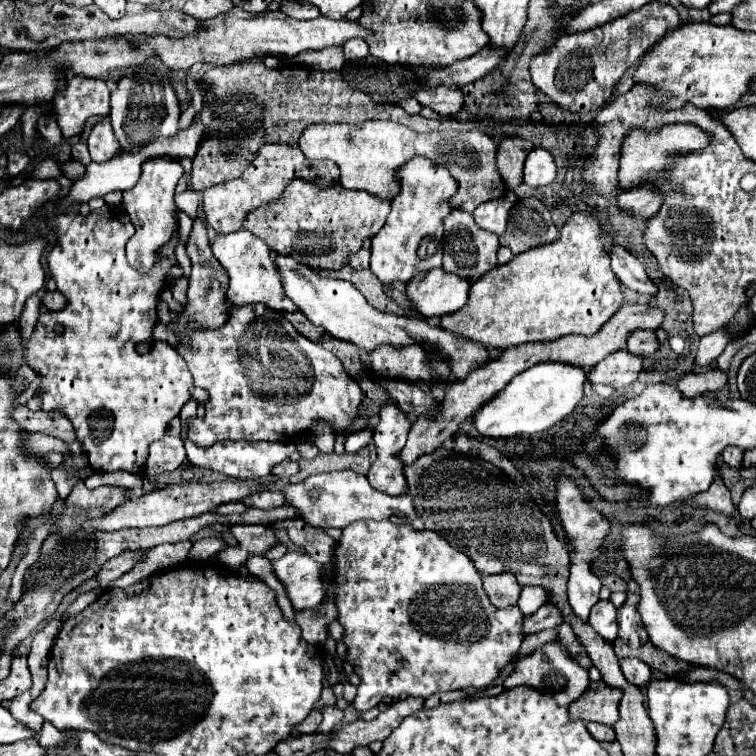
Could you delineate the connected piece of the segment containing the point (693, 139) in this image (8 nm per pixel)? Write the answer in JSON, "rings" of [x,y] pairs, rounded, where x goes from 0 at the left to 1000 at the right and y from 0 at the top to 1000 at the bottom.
{"rings":[[[882,164],[874,167],[869,172],[848,172],[840,169],[835,172],[824,190],[821,190],[821,209],[819,209],[819,249],[821,251],[832,251],[840,249],[845,243],[851,243],[853,238],[858,238],[861,233],[877,230],[882,228],[893,209],[898,204],[909,204],[909,201],[919,201],[919,198],[930,198],[940,190],[940,177],[927,172],[919,164]]]}

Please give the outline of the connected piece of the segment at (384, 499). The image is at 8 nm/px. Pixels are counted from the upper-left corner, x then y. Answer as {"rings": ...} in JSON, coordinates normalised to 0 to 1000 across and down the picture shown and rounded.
{"rings":[[[464,622],[419,627],[419,630],[409,630],[398,640],[385,640],[377,646],[377,664],[390,669],[398,677],[398,685],[417,698],[456,698],[459,693],[470,688],[499,688],[501,690],[517,683],[541,685],[541,690],[552,685],[552,677],[544,667],[541,653],[515,656],[509,651],[501,651],[485,638],[483,630],[470,627]]]}

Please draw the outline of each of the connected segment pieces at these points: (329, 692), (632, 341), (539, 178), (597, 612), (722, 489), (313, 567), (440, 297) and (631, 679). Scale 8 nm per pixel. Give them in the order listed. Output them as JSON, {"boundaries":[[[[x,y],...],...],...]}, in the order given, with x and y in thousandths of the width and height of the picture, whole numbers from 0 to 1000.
{"boundaries":[[[[429,907],[425,915],[425,923],[422,929],[417,930],[415,937],[419,939],[426,939],[431,934],[439,934],[444,930],[444,922],[438,909]]],[[[843,437],[843,439],[835,439],[835,444],[829,450],[829,463],[835,468],[856,471],[856,468],[866,466],[869,460],[872,460],[872,452],[869,452],[869,442],[864,437]]],[[[705,196],[694,212],[694,230],[692,230],[692,241],[713,249],[713,246],[724,246],[734,238],[734,214],[731,206],[721,198],[721,196]]],[[[795,794],[784,802],[779,815],[779,828],[806,849],[813,849],[816,844],[816,807],[806,794]]],[[[948,616],[946,622],[946,632],[938,643],[938,648],[933,651],[925,651],[925,656],[919,653],[914,659],[914,664],[925,672],[940,672],[946,677],[954,677],[954,680],[962,680],[962,683],[970,683],[972,680],[972,669],[967,664],[967,653],[964,653],[964,646],[956,640],[956,632],[954,632],[954,622]]],[[[380,730],[374,738],[361,741],[364,762],[377,772],[388,804],[417,804],[430,788],[425,746],[406,730]]],[[[573,354],[538,376],[538,392],[562,421],[583,421],[618,405],[623,370]]],[[[824,870],[824,873],[819,873],[819,878],[821,878],[824,894],[827,894],[827,899],[832,905],[840,905],[845,910],[851,910],[851,907],[858,905],[858,899],[861,899],[861,884],[853,876],[848,876],[843,870]]]]}

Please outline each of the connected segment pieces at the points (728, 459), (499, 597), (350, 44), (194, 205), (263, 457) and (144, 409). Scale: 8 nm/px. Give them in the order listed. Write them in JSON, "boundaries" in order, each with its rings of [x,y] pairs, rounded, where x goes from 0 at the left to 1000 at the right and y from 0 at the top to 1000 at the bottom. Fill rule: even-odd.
{"boundaries":[[[[962,590],[962,593],[956,595],[956,601],[954,601],[956,611],[959,611],[962,616],[970,616],[970,619],[978,619],[978,616],[980,616],[980,603],[983,603],[983,595],[975,593],[975,590]]],[[[673,757],[642,762],[639,780],[644,783],[644,788],[655,804],[668,804],[668,802],[684,799],[687,786],[689,786],[689,775],[684,772],[681,762]]],[[[464,50],[454,58],[454,69],[459,79],[472,79],[472,77],[483,77],[488,74],[488,63],[483,58],[480,50]]],[[[247,251],[247,254],[237,257],[231,267],[234,267],[234,275],[247,280],[253,288],[263,286],[263,257],[258,251]]],[[[249,579],[242,581],[243,590],[247,593],[247,606],[255,616],[263,619],[274,619],[290,627],[298,627],[303,632],[313,632],[313,635],[337,635],[337,632],[351,632],[358,627],[361,616],[366,616],[369,611],[380,608],[388,603],[390,585],[385,582],[374,582],[374,585],[327,585],[327,582],[295,582],[295,585],[284,585],[276,593],[263,593],[261,587],[255,587]]],[[[155,272],[155,280],[136,275],[131,280],[120,280],[115,288],[75,286],[70,299],[75,304],[75,328],[65,333],[62,349],[70,370],[75,373],[75,384],[89,394],[89,407],[83,413],[52,418],[52,431],[83,434],[46,434],[38,447],[36,481],[54,503],[54,542],[83,550],[97,561],[102,585],[107,585],[118,606],[118,616],[126,624],[165,622],[187,630],[192,627],[197,590],[218,577],[224,558],[237,550],[239,540],[253,526],[250,516],[255,511],[255,500],[250,497],[242,471],[226,455],[202,450],[192,468],[181,463],[187,452],[200,450],[202,431],[208,429],[208,394],[218,378],[224,354],[231,349],[229,331],[237,310],[213,328],[216,344],[202,360],[181,362],[165,341],[165,323],[176,312],[176,296],[160,272]],[[192,476],[202,476],[202,487],[192,481]]]]}

